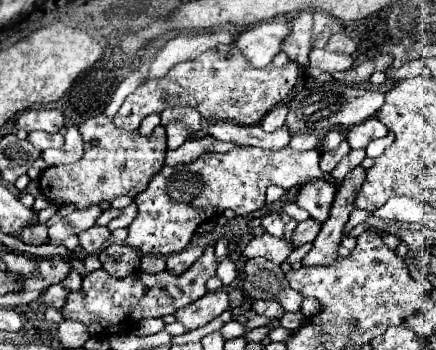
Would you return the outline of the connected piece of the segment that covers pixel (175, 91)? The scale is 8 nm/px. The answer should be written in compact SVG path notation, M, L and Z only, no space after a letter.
M222 44L212 50L206 50L190 62L174 66L164 78L148 80L138 86L136 92L132 92L116 112L114 124L122 130L138 130L140 122L150 114L160 114L164 112L164 108L172 106L192 106L206 120L228 120L250 126L260 122L266 112L270 112L290 94L296 84L296 78L296 62L288 62L284 68L266 66L256 70L244 60L244 56L234 44Z

